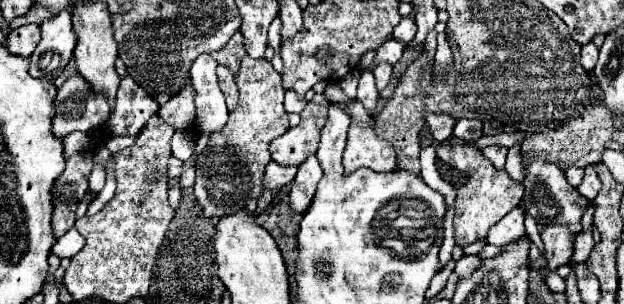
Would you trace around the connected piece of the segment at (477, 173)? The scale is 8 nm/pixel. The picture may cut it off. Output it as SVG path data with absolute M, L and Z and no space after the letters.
M449 140L441 142L437 148L437 158L443 162L449 162L457 170L463 170L469 174L469 182L457 190L457 210L455 210L455 240L457 246L467 246L477 240L485 240L489 228L497 224L505 214L509 214L513 208L519 206L523 198L523 186L517 184L507 172L497 170L479 148L473 146L461 146L451 144Z

